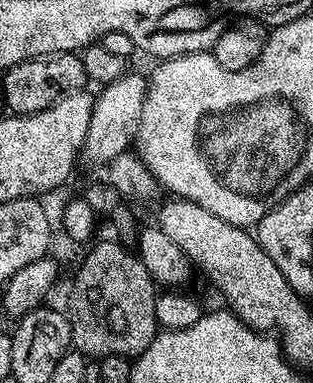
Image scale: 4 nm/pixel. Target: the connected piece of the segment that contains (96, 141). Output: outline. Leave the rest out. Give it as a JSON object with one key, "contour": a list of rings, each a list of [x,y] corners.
{"contour":[[[127,71],[116,83],[105,86],[102,94],[94,97],[94,110],[90,113],[90,122],[86,128],[86,142],[82,144],[82,153],[94,165],[105,167],[127,152],[135,140],[138,123],[142,119],[146,103],[148,81],[145,76]]]}

